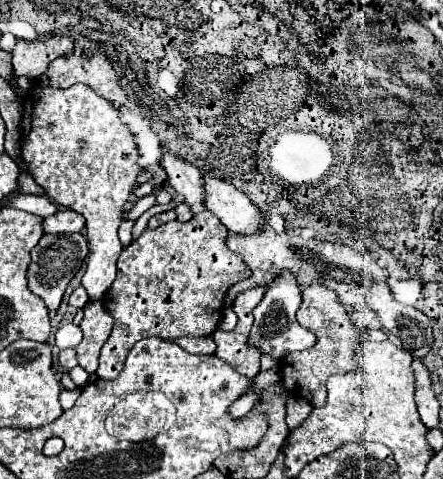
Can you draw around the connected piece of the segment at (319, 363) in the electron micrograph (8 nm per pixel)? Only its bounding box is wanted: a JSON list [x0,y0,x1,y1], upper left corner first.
[280,285,364,407]

